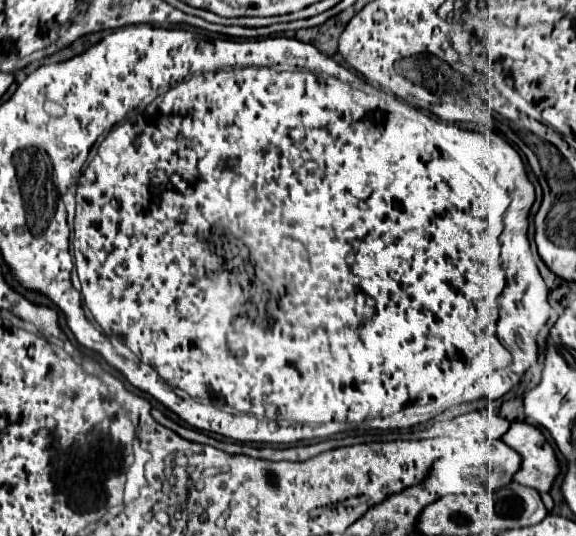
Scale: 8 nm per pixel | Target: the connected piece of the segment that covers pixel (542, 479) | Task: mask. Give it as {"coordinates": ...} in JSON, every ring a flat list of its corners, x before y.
{"coordinates":[[514,421,502,435,502,441,522,457,520,469,514,473,514,481,540,493,550,491,552,481,560,469,554,449,544,439,544,435,534,425]]}

